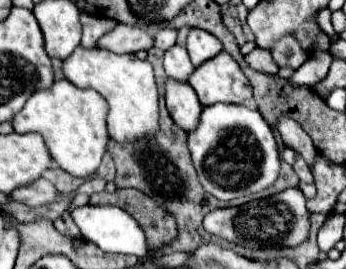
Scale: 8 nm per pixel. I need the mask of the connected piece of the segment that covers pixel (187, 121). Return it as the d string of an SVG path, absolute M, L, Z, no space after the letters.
M169 78L165 100L167 100L167 110L173 118L173 122L181 130L193 132L201 120L201 110L203 110L193 88L187 82L173 82Z

